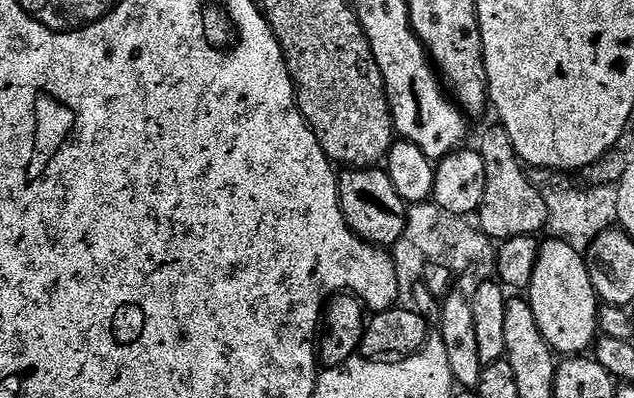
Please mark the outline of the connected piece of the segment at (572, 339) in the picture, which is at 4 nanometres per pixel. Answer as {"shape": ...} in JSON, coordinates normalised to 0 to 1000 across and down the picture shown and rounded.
{"shape":[[[864,601],[852,611],[844,646],[844,673],[838,681],[834,711],[834,761],[856,857],[868,869],[871,887],[899,899],[924,887],[940,852],[948,756],[938,741],[916,633],[890,601]]]}

